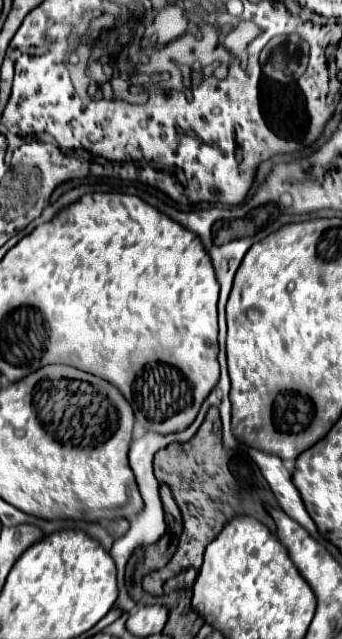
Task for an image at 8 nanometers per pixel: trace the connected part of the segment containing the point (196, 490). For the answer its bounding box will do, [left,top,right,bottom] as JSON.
[144,420,274,596]

